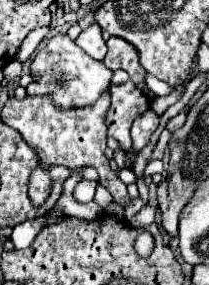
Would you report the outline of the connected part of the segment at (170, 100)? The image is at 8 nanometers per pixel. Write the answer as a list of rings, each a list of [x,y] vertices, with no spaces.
[[[187,80],[183,84],[183,88],[177,88],[168,96],[157,97],[151,104],[151,108],[154,108],[154,111],[158,116],[162,116],[168,107],[175,104],[185,92],[185,86],[187,86]]]

